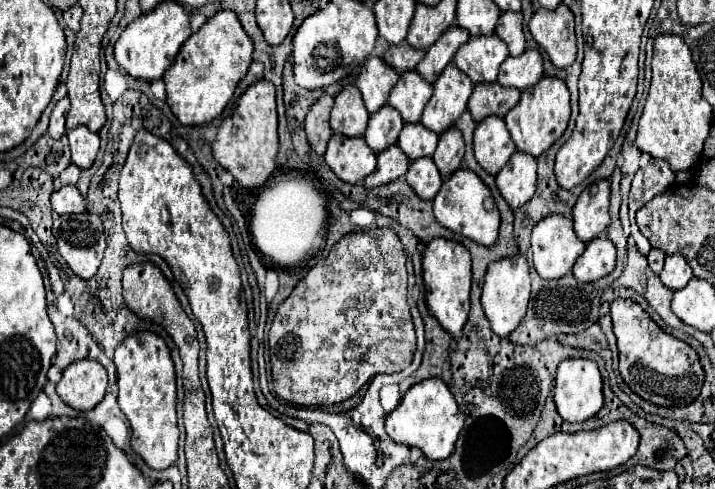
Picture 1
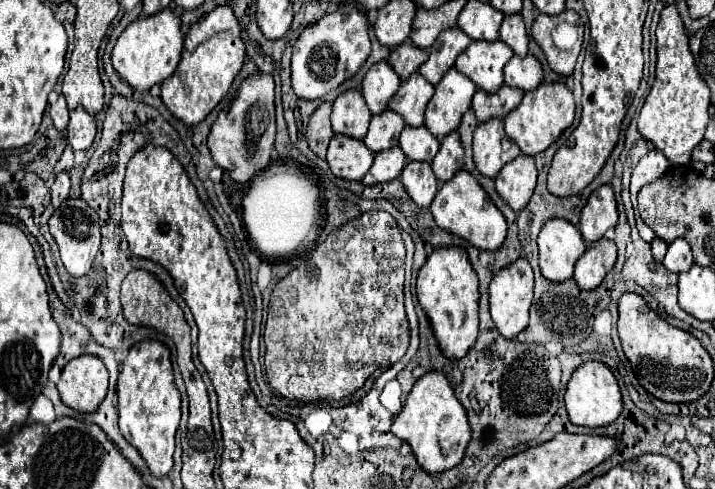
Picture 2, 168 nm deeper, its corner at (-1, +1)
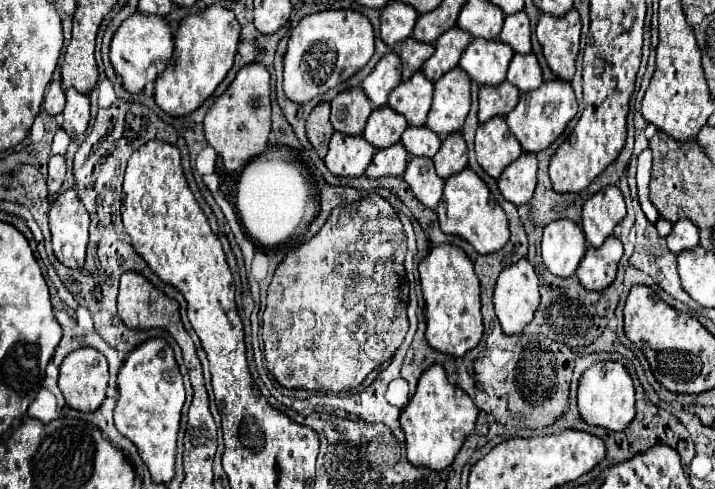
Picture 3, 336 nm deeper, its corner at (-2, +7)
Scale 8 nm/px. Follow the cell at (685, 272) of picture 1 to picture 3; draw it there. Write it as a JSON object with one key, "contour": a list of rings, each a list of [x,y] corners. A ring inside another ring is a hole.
{"contour":[[[678,219],[672,227],[672,233],[666,237],[666,243],[668,249],[678,255],[682,249],[694,249],[694,245],[698,245],[698,239],[698,225],[688,219]]]}

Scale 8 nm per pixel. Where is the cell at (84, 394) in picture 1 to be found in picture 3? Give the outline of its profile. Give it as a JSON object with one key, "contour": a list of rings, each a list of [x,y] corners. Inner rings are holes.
{"contour":[[[80,347],[64,357],[58,387],[66,405],[90,413],[102,405],[108,387],[108,361],[90,347]]]}

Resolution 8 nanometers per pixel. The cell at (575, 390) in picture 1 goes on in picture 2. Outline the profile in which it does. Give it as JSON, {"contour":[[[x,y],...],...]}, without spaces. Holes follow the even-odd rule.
{"contour":[[[587,361],[573,371],[573,375],[567,383],[563,401],[565,401],[567,413],[569,413],[569,419],[573,425],[603,427],[603,425],[615,421],[617,415],[621,413],[621,391],[619,391],[617,379],[611,373],[611,369],[601,361]]]}

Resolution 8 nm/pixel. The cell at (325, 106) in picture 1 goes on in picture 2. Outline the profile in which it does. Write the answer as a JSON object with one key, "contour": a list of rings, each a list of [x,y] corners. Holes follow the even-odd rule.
{"contour":[[[321,103],[319,109],[311,115],[309,125],[307,125],[307,141],[309,141],[309,147],[321,159],[325,157],[327,145],[329,145],[329,141],[333,137],[329,115],[331,115],[331,103]]]}

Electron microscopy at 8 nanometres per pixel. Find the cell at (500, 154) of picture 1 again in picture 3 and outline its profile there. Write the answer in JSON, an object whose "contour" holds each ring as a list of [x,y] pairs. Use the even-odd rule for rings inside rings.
{"contour":[[[492,117],[476,131],[476,161],[494,179],[522,155],[520,143],[510,133],[504,117]]]}

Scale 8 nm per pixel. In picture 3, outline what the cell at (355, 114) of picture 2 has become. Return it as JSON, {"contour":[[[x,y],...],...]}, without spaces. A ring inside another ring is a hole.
{"contour":[[[362,87],[338,93],[330,105],[332,105],[330,121],[334,131],[342,131],[346,135],[360,135],[364,131],[368,115],[374,109],[374,105],[364,95]]]}

